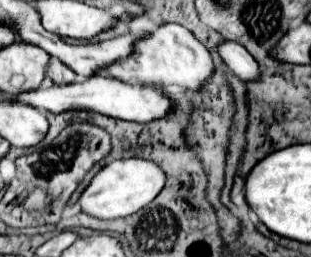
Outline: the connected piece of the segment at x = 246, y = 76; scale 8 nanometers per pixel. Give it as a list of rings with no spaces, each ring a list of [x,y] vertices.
[[[226,41],[220,45],[220,57],[228,65],[228,69],[244,83],[252,83],[260,79],[260,67],[256,59],[236,41]]]

